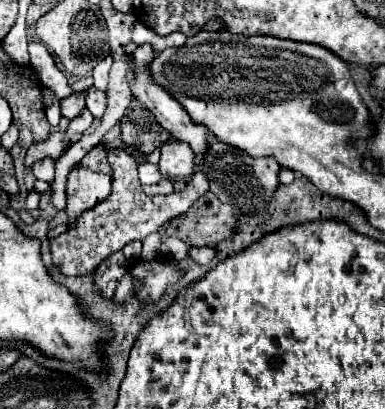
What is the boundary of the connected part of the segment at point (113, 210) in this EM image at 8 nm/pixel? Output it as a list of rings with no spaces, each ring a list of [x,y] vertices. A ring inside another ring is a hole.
[[[121,147],[109,151],[109,165],[111,165],[111,193],[105,201],[95,205],[93,209],[85,211],[63,237],[51,239],[51,253],[53,263],[59,267],[63,275],[89,275],[97,269],[97,265],[109,257],[111,253],[121,251],[129,241],[143,241],[147,235],[159,231],[163,223],[173,217],[185,213],[205,191],[209,191],[207,177],[203,173],[195,173],[183,191],[175,191],[169,195],[155,195],[149,197],[143,193],[139,177],[137,177],[137,163],[135,159]]]

